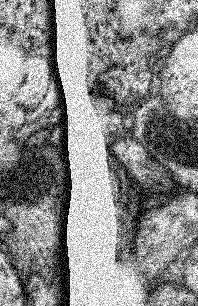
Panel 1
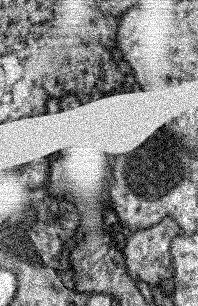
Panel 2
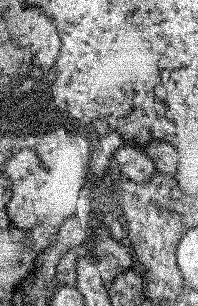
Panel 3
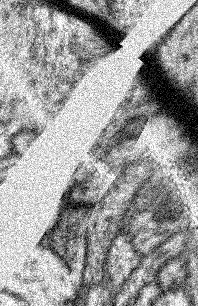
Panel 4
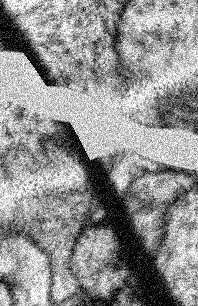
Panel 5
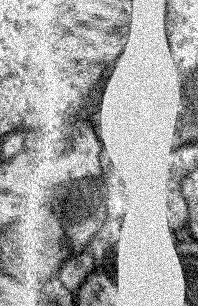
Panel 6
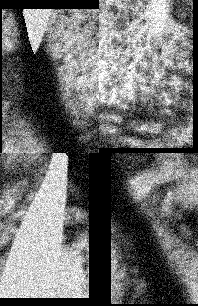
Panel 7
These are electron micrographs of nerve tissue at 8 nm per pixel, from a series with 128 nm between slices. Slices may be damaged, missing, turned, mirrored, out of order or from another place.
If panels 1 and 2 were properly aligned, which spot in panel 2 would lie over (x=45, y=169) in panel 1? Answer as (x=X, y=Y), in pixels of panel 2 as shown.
(x=33, y=202)

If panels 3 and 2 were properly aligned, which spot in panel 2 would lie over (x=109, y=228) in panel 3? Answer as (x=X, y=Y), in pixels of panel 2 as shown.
(x=80, y=260)

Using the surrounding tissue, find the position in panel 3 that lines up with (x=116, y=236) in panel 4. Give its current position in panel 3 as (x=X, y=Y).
(x=137, y=256)

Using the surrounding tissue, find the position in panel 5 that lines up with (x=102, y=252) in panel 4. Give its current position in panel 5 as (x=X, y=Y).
(x=67, y=270)

